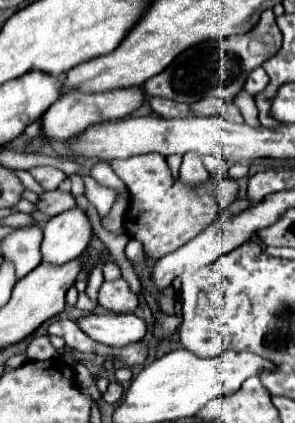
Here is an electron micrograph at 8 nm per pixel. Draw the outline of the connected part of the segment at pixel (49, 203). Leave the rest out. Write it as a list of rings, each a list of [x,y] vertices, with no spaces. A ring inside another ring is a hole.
[[[53,190],[53,192],[43,192],[39,196],[39,200],[35,202],[35,210],[41,212],[41,214],[47,214],[47,216],[57,216],[65,210],[71,210],[75,208],[75,198],[73,194],[67,194],[67,192],[61,192],[61,190]]]

